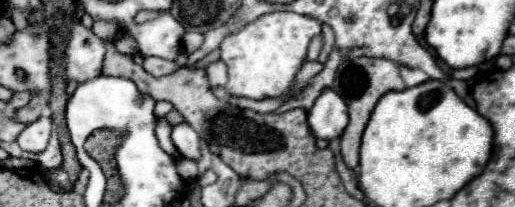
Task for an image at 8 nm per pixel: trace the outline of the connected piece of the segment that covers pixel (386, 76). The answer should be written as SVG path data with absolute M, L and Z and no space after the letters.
M358 57L358 59L346 59L338 71L336 71L336 77L334 77L334 85L332 89L342 95L342 99L346 101L348 105L348 115L350 115L350 121L340 137L340 149L342 149L342 155L344 155L344 161L350 169L356 169L358 167L358 151L360 151L360 139L362 139L362 133L364 133L364 127L370 119L370 113L376 105L376 101L388 93L388 91L402 91L406 89L404 81L402 81L402 75L400 75L400 67L396 63L392 63L390 59L372 59L372 57Z

